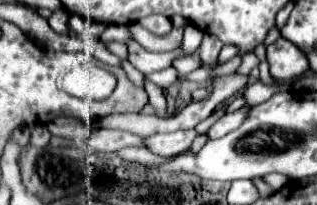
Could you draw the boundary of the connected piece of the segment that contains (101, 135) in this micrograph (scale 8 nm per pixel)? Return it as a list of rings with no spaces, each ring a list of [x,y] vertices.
[[[99,129],[89,137],[89,145],[95,151],[119,151],[123,147],[147,147],[145,137],[129,131]]]

